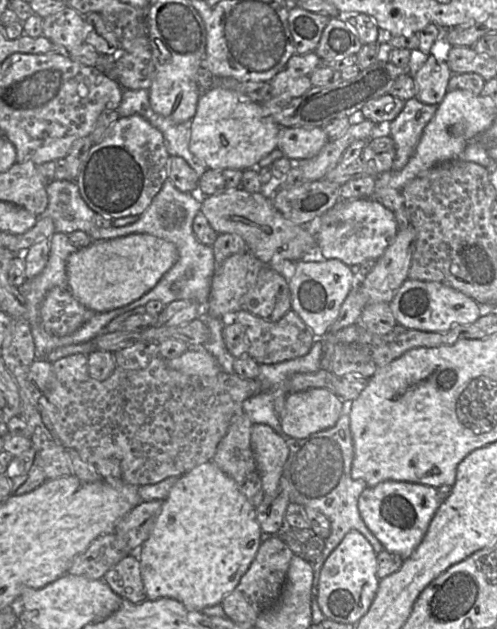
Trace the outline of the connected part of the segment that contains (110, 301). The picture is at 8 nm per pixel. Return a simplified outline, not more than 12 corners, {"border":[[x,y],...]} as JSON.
{"border":[[151,234],[93,241],[68,289],[104,313],[153,289],[178,260]]}

